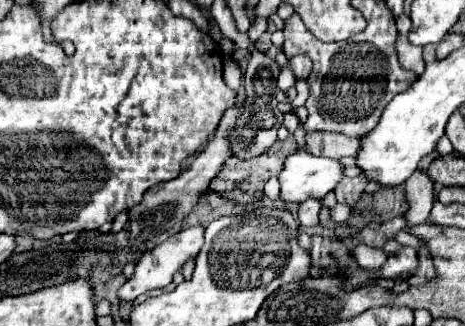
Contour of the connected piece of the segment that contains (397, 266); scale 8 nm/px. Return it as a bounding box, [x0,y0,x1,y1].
[380,247,418,279]

